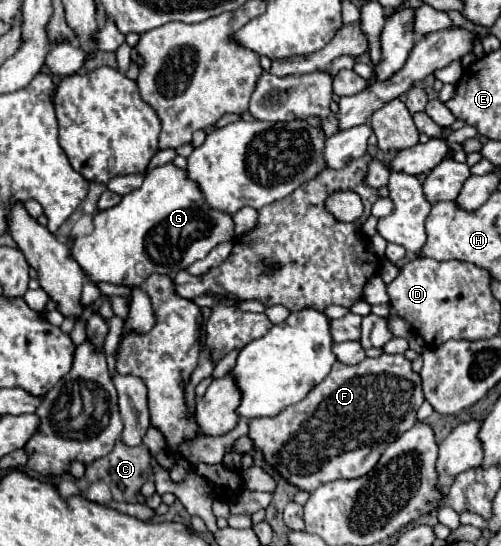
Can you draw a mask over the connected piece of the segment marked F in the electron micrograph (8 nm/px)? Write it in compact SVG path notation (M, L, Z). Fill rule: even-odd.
M382 354L378 358L364 358L356 366L336 362L330 374L292 408L284 408L280 416L250 420L250 432L254 446L264 452L264 458L300 490L314 492L320 484L340 478L360 478L370 472L386 446L394 442L402 432L416 424L416 412L424 402L420 374L412 370L412 362L404 354Z

